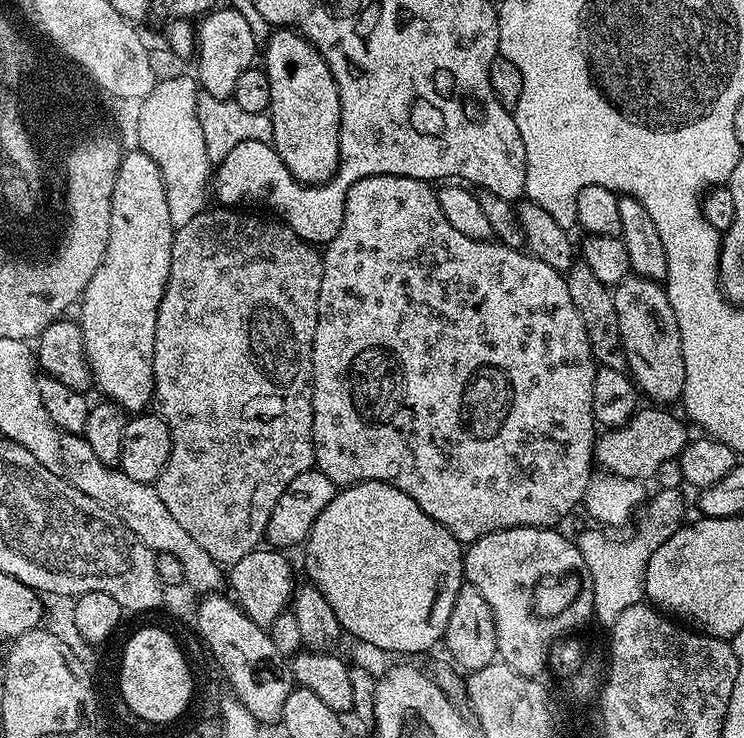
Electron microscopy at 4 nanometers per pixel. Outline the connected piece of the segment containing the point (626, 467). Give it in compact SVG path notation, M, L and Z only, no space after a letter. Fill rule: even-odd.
M664 406L641 407L620 428L607 429L596 441L595 463L600 464L605 473L621 476L627 480L641 482L655 477L658 466L662 462L677 459L680 452L687 446L690 439L689 425ZM688 427L688 428L687 428ZM605 435L605 436L604 436Z

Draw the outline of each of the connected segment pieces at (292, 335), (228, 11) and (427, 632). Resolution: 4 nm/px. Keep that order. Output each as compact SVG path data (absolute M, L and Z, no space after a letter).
M232 206L215 207L209 207L207 210L198 213L194 218L190 218L190 222L186 222L186 226L175 229L172 237L170 274L168 275L168 285L162 294L162 302L158 306L156 329L154 330L154 354L151 358L154 408L168 424L172 445L170 446L170 458L166 462L162 474L156 479L155 486L158 490L158 498L162 498L162 503L166 505L166 510L170 510L170 514L174 514L174 519L181 524L182 530L186 530L186 534L190 534L190 538L194 538L194 542L198 542L198 546L202 546L202 550L206 550L206 554L210 554L210 558L214 558L217 564L231 566L234 562L238 562L238 558L246 558L246 554L250 554L256 548L261 547L262 541L265 539L264 531L270 522L270 514L274 514L274 506L278 506L278 498L282 498L282 490L286 490L286 486L290 486L290 482L294 482L294 478L298 478L298 474L307 472L309 468L313 467L316 458L312 449L312 347L314 346L314 330L316 329L316 319L318 318L318 294L322 290L324 257L313 245L308 244L302 238L298 238L298 234L294 234L294 230L290 230L290 226L279 219L269 218L264 214L251 216L248 213L251 211L237 210Z
M217 7L199 21L198 31L195 33L195 60L195 75L198 77L199 87L214 94L214 98L229 99L242 70L253 67L258 60L258 41L250 30L250 22L242 18L236 7Z
M364 480L360 484L341 487L330 502L330 506L326 506L322 514L318 514L318 522L314 522L308 539L302 545L302 551L304 551L304 572L308 575L305 577L318 590L322 590L322 594L326 594L326 602L330 602L341 629L347 635L349 632L354 639L361 640L372 648L381 648L384 652L428 652L435 644L439 645L443 641L446 622L450 622L450 610L454 610L454 598L458 598L458 590L466 583L464 548L460 541L454 538L454 534L450 534L450 530L434 522L434 518L430 518L430 514L426 514L426 510L422 510L422 506L418 506L418 502L410 498L410 494L402 494L402 490L377 480Z

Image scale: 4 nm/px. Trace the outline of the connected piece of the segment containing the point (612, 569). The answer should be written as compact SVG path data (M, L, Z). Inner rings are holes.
M660 488L652 504L645 505L646 518L631 538L612 538L604 532L587 528L576 538L579 552L586 561L594 590L593 615L604 627L611 627L623 610L645 599L646 567L654 550L683 527L686 517L686 500L680 488Z

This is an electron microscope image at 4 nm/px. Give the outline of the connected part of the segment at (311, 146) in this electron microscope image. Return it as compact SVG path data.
M281 28L273 31L263 45L262 67L270 78L267 115L270 117L272 147L288 167L288 175L293 181L304 186L325 184L340 166L340 99L330 66L326 66L326 58L322 58L320 51L305 36L291 28Z

